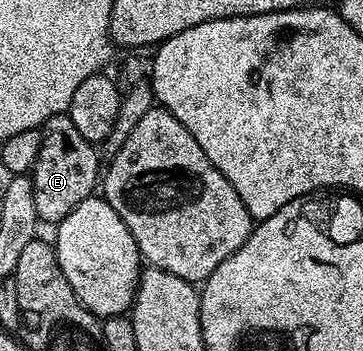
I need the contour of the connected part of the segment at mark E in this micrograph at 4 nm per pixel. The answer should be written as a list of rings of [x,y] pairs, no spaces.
[[[68,114],[48,119],[43,132],[42,147],[31,170],[33,196],[38,220],[45,222],[46,219],[50,225],[56,225],[63,217],[67,217],[67,213],[71,213],[71,209],[75,209],[75,205],[79,205],[79,201],[90,198],[96,192],[93,191],[96,187],[98,190],[98,148],[79,133]]]

